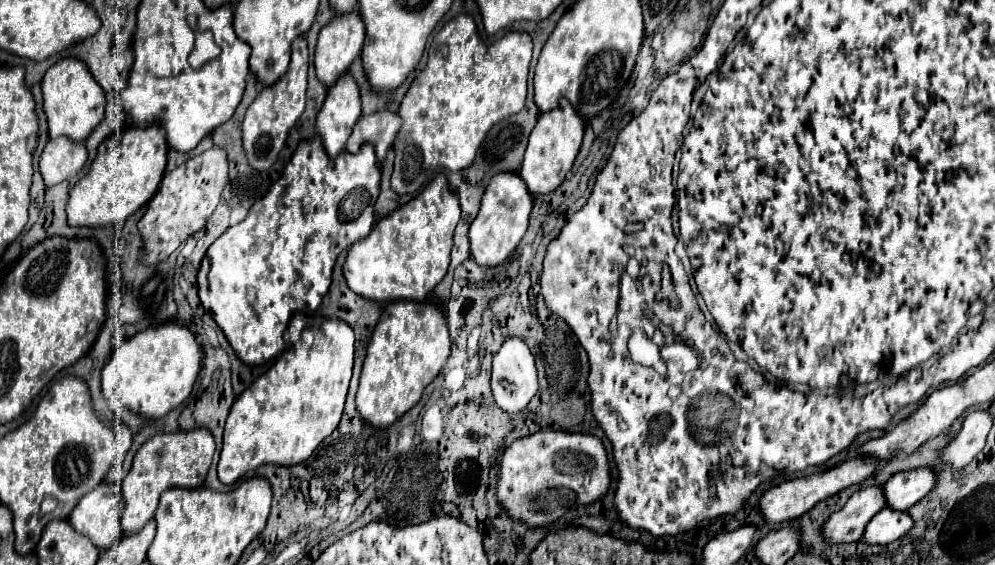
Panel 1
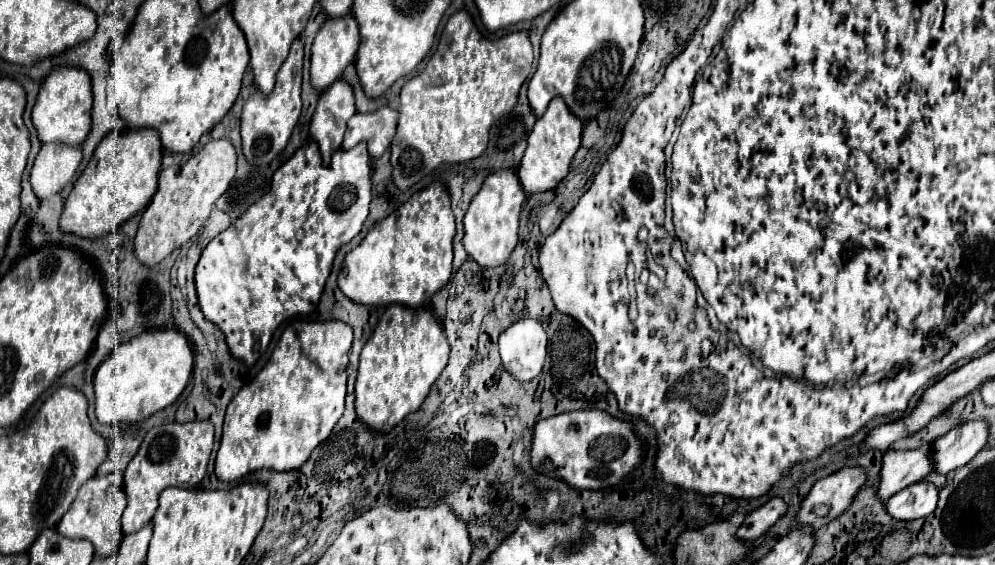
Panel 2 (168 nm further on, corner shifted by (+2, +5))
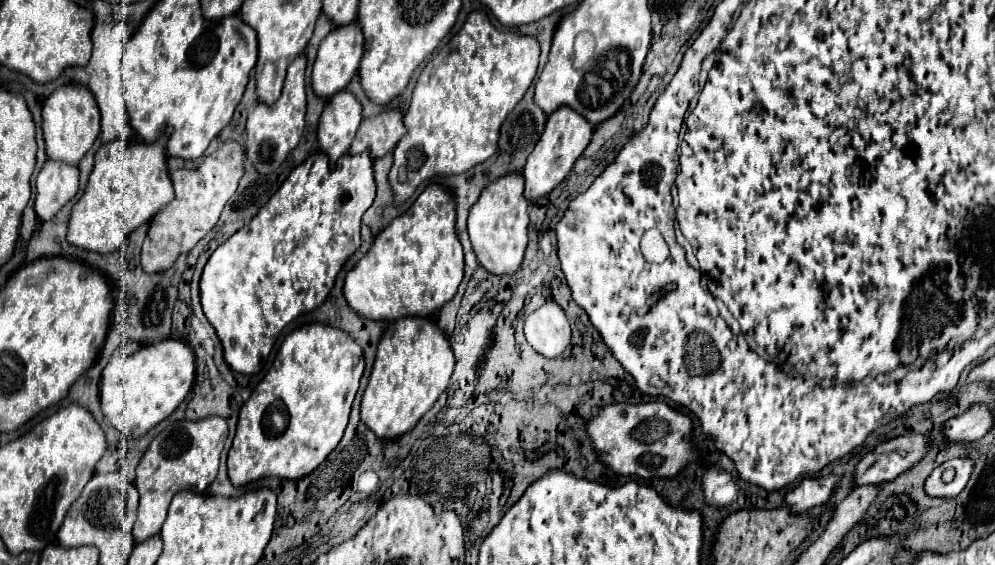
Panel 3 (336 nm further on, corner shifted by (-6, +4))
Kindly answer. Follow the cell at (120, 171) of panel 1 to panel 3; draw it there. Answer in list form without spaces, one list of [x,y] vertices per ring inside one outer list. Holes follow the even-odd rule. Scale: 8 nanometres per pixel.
[[[114,139],[96,151],[88,187],[72,207],[66,239],[70,245],[86,251],[100,255],[114,253],[122,247],[130,231],[148,223],[172,199],[174,189],[166,169],[164,141],[127,143],[124,139]]]

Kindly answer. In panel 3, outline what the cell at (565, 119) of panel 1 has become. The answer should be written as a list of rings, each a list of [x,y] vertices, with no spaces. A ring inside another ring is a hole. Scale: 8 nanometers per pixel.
[[[560,107],[552,115],[548,115],[546,129],[544,129],[540,141],[536,143],[534,151],[528,155],[528,161],[522,171],[524,179],[526,179],[524,197],[528,201],[536,201],[536,199],[548,195],[570,173],[572,165],[576,163],[576,159],[582,155],[582,151],[590,143],[592,131],[594,131],[594,127],[588,121],[584,121],[584,117],[580,117],[576,111],[572,111],[568,107]]]

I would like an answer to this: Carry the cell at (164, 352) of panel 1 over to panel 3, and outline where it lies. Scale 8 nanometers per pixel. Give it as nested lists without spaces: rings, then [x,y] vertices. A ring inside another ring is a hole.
[[[164,339],[156,345],[146,345],[130,357],[116,351],[104,367],[100,381],[100,401],[106,421],[126,439],[146,435],[186,399],[194,385],[194,369],[194,353],[180,339]]]

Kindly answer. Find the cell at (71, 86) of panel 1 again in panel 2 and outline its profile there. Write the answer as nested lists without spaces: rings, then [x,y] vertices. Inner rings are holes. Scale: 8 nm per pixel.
[[[58,66],[42,82],[34,110],[32,122],[38,130],[42,142],[68,142],[82,144],[90,132],[92,122],[92,78],[84,68],[78,66]]]

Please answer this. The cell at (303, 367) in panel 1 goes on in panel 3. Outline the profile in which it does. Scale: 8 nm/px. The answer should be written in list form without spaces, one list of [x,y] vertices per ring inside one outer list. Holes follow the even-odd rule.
[[[308,323],[280,345],[266,377],[240,409],[238,429],[228,453],[228,477],[234,487],[262,477],[302,479],[340,443],[350,405],[364,371],[364,353],[348,333]]]

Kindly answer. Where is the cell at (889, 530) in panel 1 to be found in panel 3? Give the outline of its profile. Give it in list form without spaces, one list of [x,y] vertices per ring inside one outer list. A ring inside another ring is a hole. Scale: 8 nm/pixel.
[[[970,457],[948,459],[926,479],[926,493],[932,497],[956,497],[966,487],[972,469],[974,459]]]

